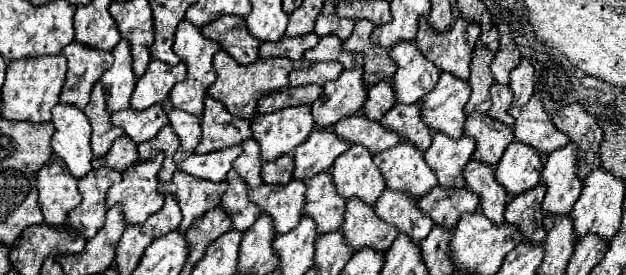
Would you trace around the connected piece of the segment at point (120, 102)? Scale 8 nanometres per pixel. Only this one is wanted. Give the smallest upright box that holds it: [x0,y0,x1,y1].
[100,38,136,112]

